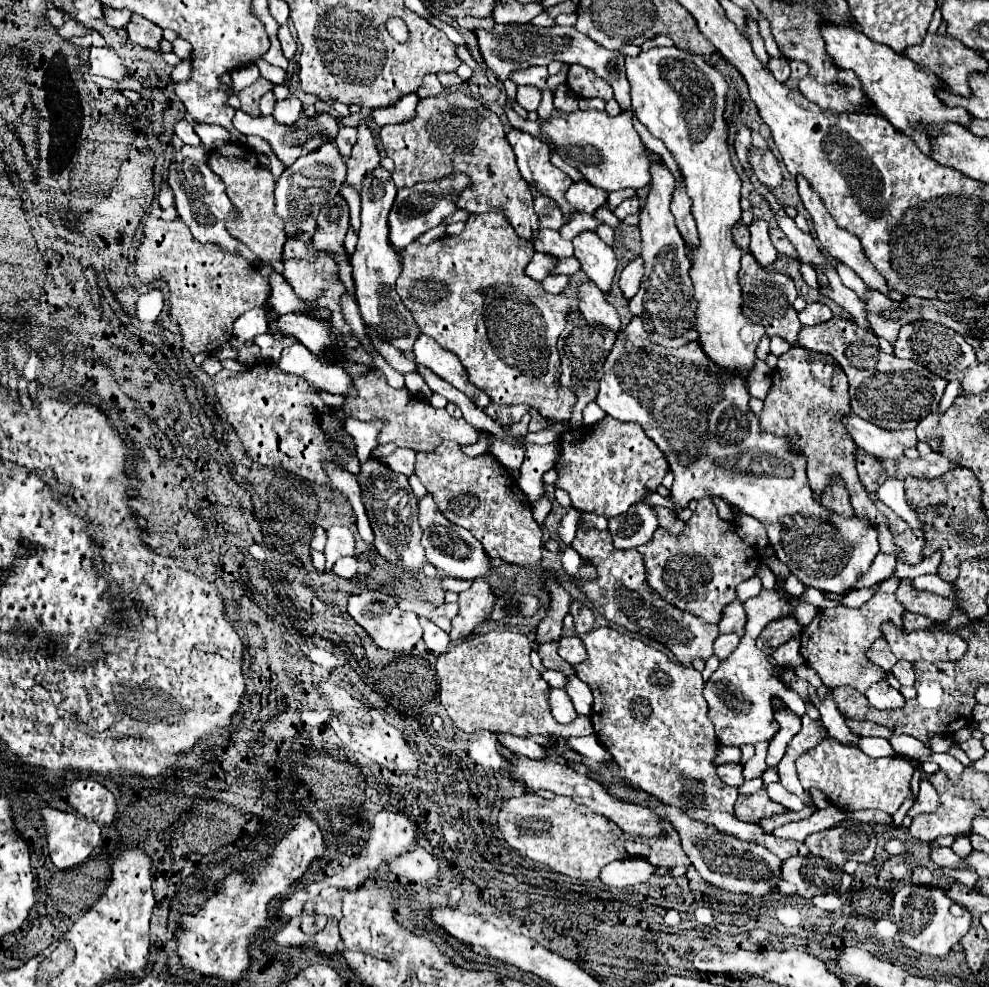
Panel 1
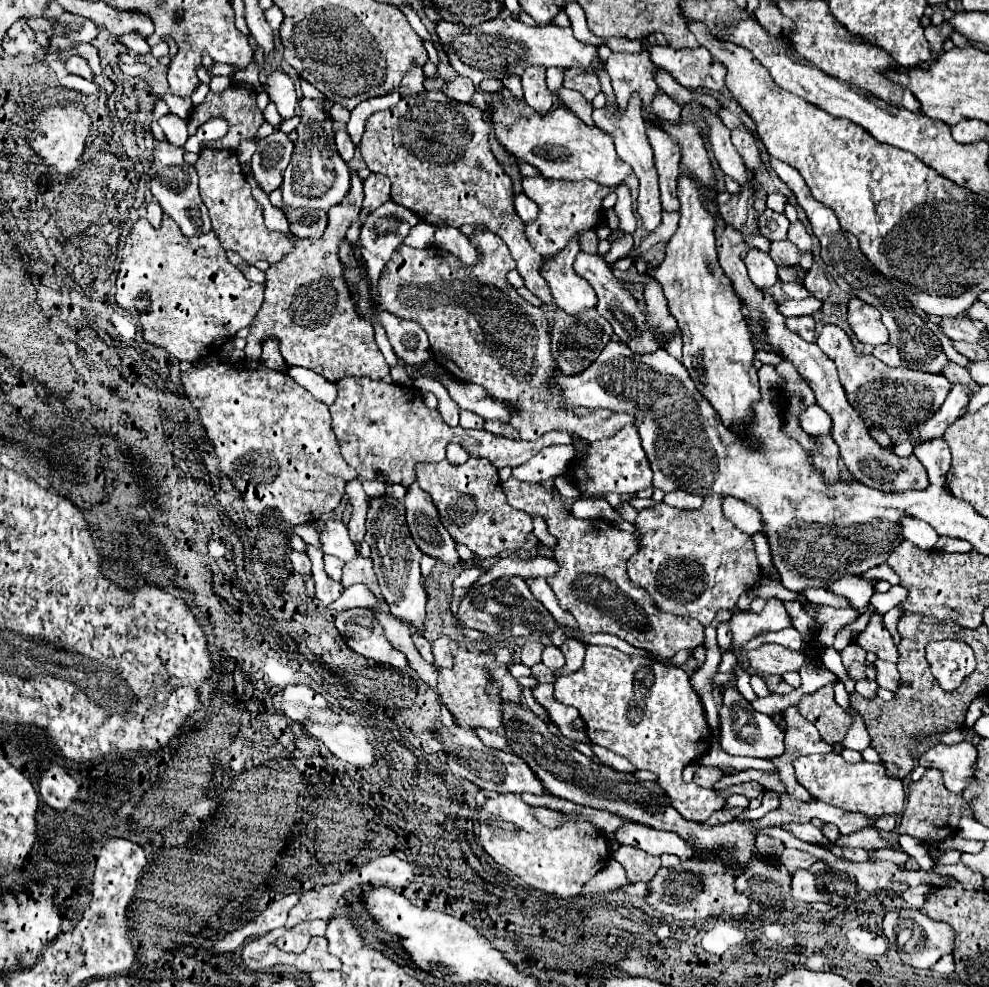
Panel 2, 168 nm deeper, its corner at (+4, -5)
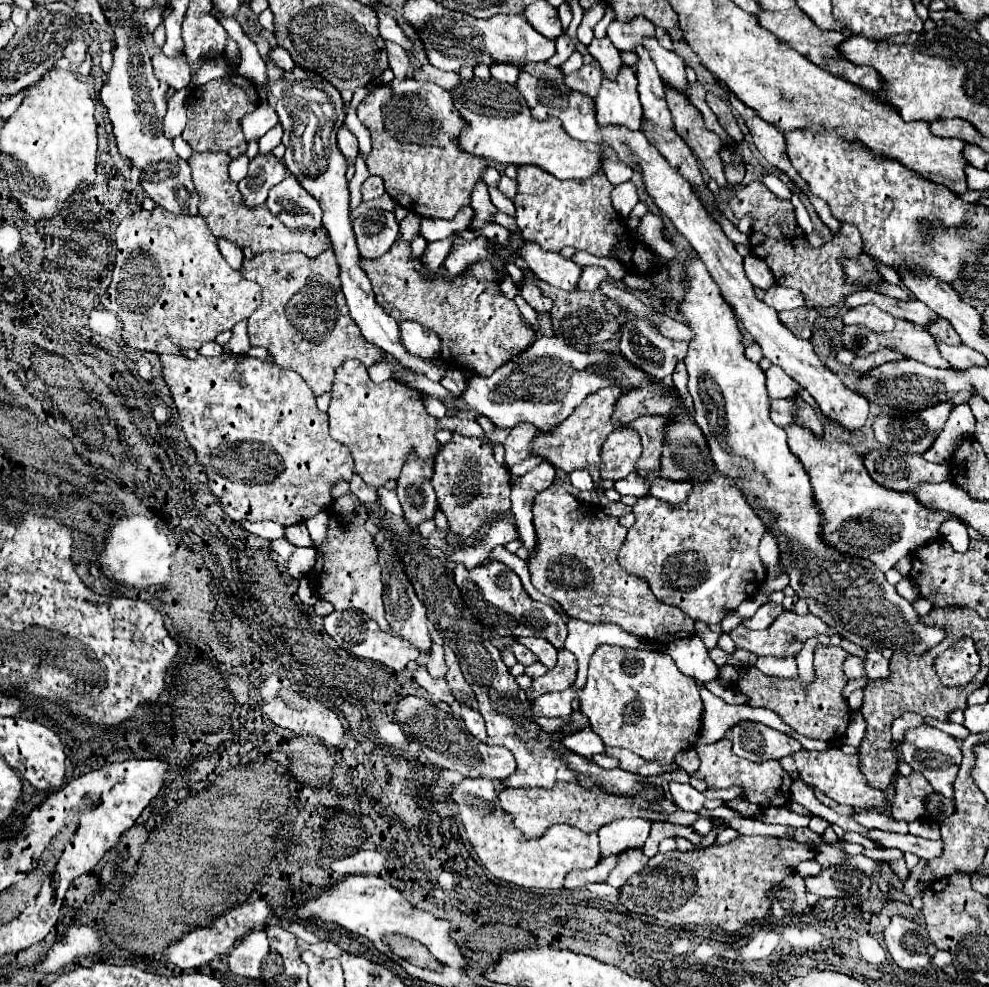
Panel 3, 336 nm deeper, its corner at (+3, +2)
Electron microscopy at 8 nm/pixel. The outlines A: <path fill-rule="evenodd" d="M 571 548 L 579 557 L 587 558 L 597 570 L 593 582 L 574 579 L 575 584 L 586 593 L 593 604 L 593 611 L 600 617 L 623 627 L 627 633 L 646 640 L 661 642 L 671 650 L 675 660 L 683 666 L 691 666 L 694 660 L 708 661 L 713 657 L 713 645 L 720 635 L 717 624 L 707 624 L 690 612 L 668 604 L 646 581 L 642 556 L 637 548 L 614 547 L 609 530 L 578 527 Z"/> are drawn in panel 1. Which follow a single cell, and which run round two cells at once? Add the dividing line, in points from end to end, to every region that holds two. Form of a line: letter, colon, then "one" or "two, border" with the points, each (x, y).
A: one

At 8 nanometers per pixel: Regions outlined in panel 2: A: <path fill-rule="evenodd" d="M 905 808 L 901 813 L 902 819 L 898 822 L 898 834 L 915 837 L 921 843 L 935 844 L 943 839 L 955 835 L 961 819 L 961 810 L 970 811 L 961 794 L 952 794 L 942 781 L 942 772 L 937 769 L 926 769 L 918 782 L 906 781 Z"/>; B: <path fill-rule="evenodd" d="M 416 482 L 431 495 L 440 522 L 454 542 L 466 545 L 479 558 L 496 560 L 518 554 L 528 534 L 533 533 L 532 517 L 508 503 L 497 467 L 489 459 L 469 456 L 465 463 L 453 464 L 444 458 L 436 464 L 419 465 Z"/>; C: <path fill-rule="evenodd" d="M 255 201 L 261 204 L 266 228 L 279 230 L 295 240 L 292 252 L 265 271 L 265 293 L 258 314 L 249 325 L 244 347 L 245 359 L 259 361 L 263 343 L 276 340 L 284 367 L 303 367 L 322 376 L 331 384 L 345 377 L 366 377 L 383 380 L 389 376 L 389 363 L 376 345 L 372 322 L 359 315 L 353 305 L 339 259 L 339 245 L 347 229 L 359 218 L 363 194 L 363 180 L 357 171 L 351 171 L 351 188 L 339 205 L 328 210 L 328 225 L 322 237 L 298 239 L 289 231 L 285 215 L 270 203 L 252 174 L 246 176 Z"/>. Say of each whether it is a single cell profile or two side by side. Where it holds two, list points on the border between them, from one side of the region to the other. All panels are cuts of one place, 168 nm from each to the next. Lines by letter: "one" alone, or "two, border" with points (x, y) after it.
A: one
B: one
C: one

